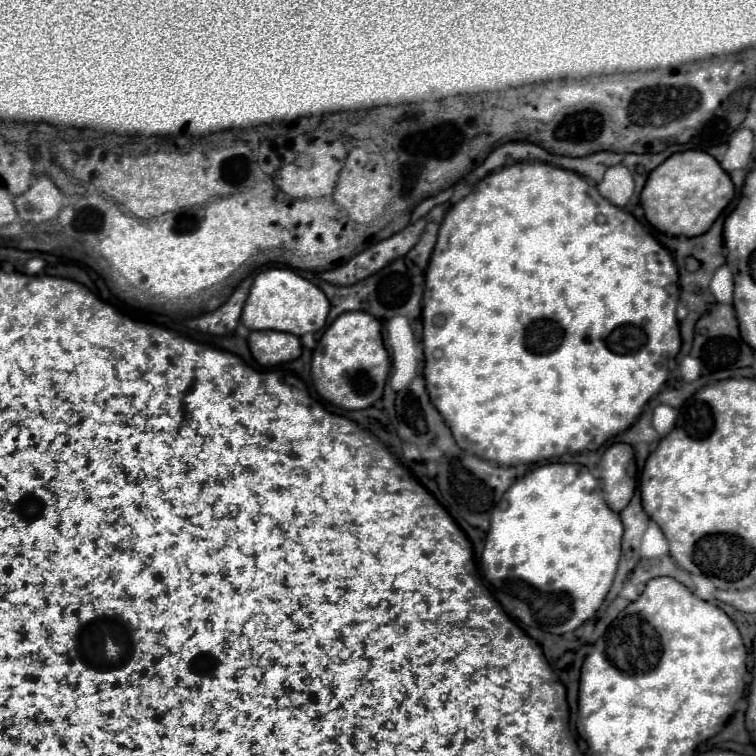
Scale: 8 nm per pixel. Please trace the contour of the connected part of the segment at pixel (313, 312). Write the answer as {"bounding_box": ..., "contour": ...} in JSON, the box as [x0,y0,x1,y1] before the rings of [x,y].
{"bounding_box":[240,269,330,337],"contour":[[[266,269],[256,275],[250,295],[244,303],[240,323],[250,331],[286,331],[302,337],[304,333],[316,333],[326,325],[330,303],[326,295],[304,277],[290,269]]]}

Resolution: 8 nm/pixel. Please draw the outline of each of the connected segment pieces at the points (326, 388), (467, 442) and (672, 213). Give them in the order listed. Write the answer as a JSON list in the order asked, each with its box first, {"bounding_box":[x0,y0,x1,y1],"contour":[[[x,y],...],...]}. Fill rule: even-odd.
[{"bounding_box":[312,311,390,409],"contour":[[[364,311],[340,315],[324,331],[312,355],[312,379],[316,393],[344,409],[366,409],[376,403],[382,397],[388,373],[390,357],[382,343],[380,321]]]},{"bounding_box":[422,161,680,465],"contour":[[[518,161],[510,167],[502,167],[484,177],[472,193],[458,201],[442,221],[436,251],[432,253],[426,287],[424,287],[422,323],[424,323],[424,377],[426,389],[452,431],[456,443],[478,455],[480,459],[494,461],[498,465],[538,463],[552,457],[560,457],[574,451],[596,451],[620,431],[626,431],[642,413],[646,401],[660,391],[668,377],[666,361],[680,351],[680,331],[676,319],[678,305],[678,271],[670,253],[660,247],[658,241],[624,209],[610,205],[602,199],[594,183],[574,171],[552,167],[548,163]],[[604,215],[604,223],[596,223],[596,217]],[[442,315],[444,325],[434,325],[434,319]],[[532,333],[544,333],[536,345],[530,345]]]},{"bounding_box":[640,151,734,237],"contour":[[[680,151],[658,165],[640,195],[644,217],[662,233],[696,237],[706,233],[734,199],[734,185],[720,163],[704,151]]]}]

